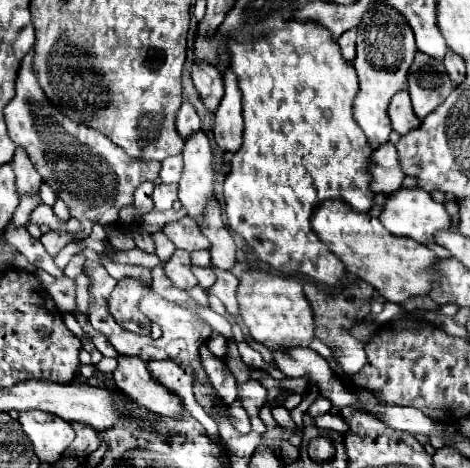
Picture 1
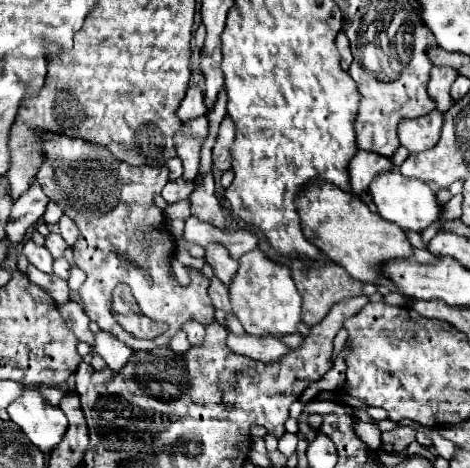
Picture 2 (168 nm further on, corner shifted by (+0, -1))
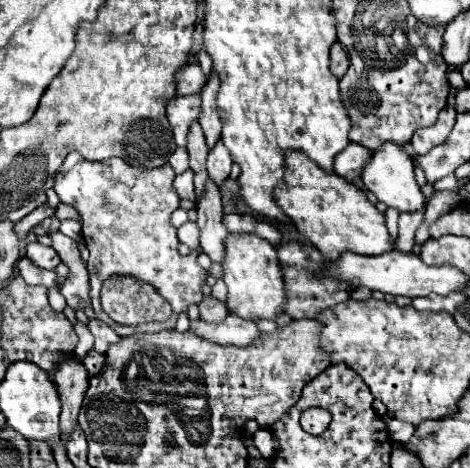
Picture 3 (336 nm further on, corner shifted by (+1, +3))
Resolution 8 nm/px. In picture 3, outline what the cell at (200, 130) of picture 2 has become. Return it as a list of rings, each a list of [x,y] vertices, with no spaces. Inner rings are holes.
[[[176,95],[168,101],[168,121],[174,133],[174,141],[180,147],[186,147],[186,133],[190,121],[196,121],[200,115],[200,97],[198,95]]]

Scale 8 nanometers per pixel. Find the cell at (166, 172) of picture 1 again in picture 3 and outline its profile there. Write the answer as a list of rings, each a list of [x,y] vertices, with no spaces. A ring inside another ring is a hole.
[[[178,147],[176,153],[170,157],[170,165],[176,169],[176,173],[182,173],[188,169],[188,151],[186,147]]]

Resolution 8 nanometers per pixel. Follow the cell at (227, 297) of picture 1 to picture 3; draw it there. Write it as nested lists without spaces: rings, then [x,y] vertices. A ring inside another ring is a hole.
[[[206,181],[204,191],[198,201],[198,227],[200,227],[200,247],[216,263],[224,257],[224,237],[228,235],[222,223],[222,197],[214,181]]]

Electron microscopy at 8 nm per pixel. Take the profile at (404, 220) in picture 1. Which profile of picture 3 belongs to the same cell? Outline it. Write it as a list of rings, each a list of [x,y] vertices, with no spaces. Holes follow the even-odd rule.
[[[388,141],[372,151],[370,161],[362,169],[362,181],[364,181],[364,187],[378,197],[378,201],[386,203],[388,207],[396,207],[398,211],[416,211],[426,201],[414,179],[412,157],[400,145],[396,145],[392,141]]]

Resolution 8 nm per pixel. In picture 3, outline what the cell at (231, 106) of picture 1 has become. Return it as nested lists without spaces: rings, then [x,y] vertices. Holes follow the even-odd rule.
[[[218,143],[210,153],[208,153],[208,175],[216,185],[222,185],[228,175],[230,175],[230,167],[232,167],[232,159],[228,149]]]

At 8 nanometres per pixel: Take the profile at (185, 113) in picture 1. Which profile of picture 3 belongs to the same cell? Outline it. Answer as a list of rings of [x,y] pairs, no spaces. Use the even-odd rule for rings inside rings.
[[[188,63],[186,69],[178,71],[178,75],[176,75],[176,91],[180,95],[200,93],[202,85],[204,85],[204,73],[200,71],[198,63]]]

